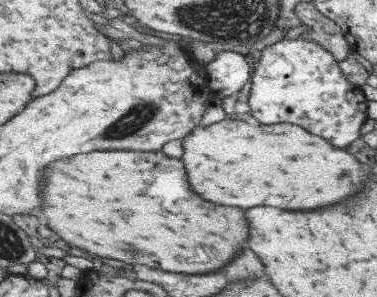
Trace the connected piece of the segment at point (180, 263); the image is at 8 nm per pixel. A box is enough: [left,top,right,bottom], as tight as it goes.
[43,151,251,272]

